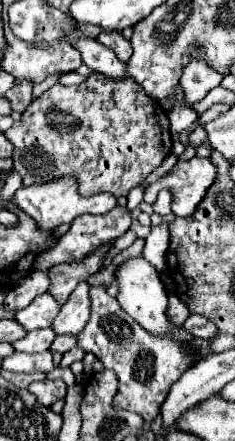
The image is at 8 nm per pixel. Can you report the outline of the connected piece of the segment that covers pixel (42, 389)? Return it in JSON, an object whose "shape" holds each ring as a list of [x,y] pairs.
{"shape":[[[45,379],[45,381],[39,381],[39,383],[31,383],[27,389],[45,407],[51,407],[55,401],[63,399],[65,393],[67,393],[67,385],[61,379],[55,379],[55,381]]]}

